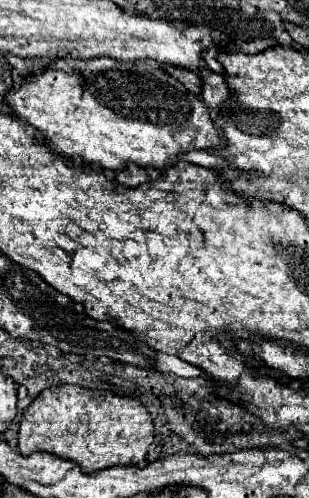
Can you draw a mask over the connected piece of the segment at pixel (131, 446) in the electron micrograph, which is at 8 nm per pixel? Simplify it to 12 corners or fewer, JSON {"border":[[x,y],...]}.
{"border":[[78,385],[43,390],[19,426],[83,472],[137,466],[141,402]]}

